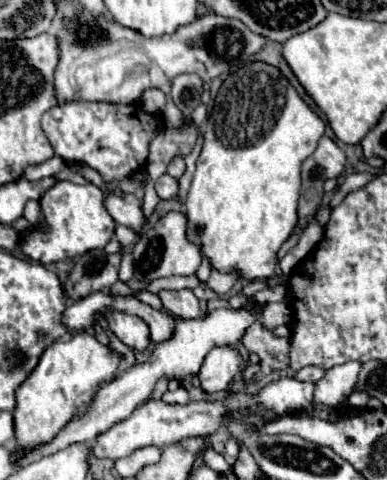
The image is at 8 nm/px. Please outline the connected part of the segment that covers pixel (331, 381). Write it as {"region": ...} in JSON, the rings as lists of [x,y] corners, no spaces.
{"region":[[[352,360],[352,362],[330,368],[326,376],[316,382],[314,400],[320,404],[336,406],[342,400],[342,396],[346,396],[352,390],[352,386],[356,384],[360,366],[362,366],[360,360]]]}

